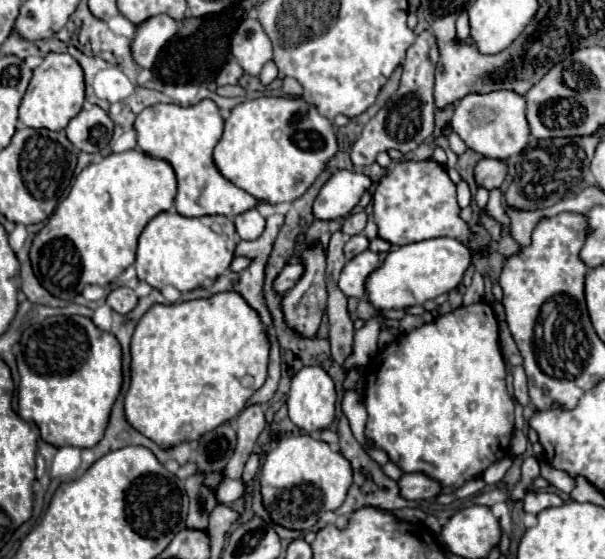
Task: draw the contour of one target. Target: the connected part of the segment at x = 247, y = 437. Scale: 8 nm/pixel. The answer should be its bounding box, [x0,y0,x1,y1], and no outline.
[224,404,266,480]

